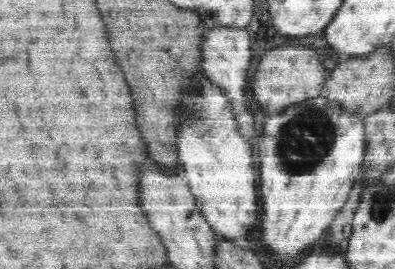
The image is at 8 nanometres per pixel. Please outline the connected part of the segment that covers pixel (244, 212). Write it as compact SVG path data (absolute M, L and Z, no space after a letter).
M204 80L199 92L200 96L186 100L199 119L179 129L179 156L184 164L182 177L192 189L199 209L217 238L246 245L256 222L262 219L260 194L256 192L259 176L254 168L254 153L248 146L249 141L236 129L228 99L209 80Z

